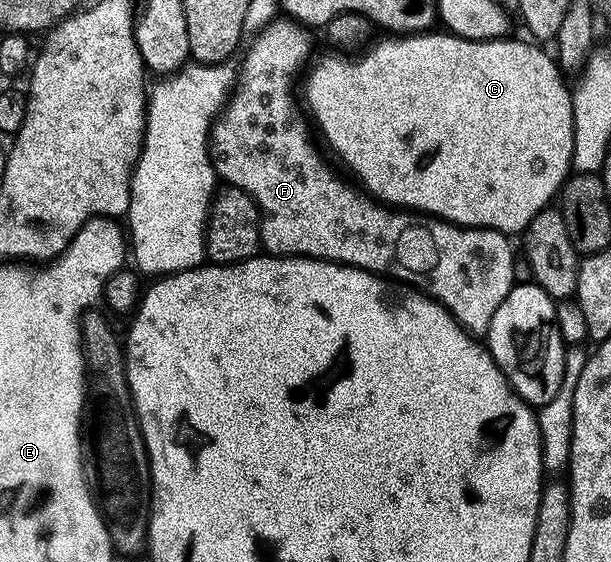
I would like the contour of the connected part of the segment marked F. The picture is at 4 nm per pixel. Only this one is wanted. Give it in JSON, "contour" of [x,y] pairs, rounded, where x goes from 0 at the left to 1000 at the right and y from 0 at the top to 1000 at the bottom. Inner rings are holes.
{"contour":[[[434,48],[414,69],[419,71],[401,94],[399,114],[390,119],[390,146],[370,194],[354,206],[354,217],[347,222],[340,265],[355,313],[365,324],[368,319],[368,327],[403,342],[426,375],[430,445],[453,457],[538,461],[542,468],[563,468],[570,475],[653,500],[715,532],[768,593],[779,600],[791,598],[802,571],[809,571],[809,557],[815,557],[815,543],[828,536],[845,504],[841,475],[848,454],[838,448],[838,432],[831,427],[836,423],[827,413],[800,404],[753,404],[710,383],[643,372],[604,351],[588,331],[574,324],[561,326],[530,292],[522,265],[511,256],[512,235],[493,192],[486,189],[480,198],[458,198],[458,116],[465,123],[494,119],[489,114],[475,116],[475,91],[452,91],[452,84],[439,84],[439,77],[452,77],[452,48]]]}

